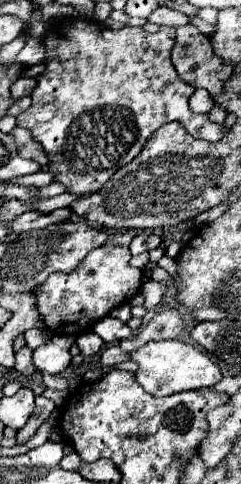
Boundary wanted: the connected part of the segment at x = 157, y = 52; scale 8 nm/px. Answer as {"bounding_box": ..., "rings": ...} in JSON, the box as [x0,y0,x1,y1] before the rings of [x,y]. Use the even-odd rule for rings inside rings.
{"bounding_box":[16,17,224,193],"rings":[[[73,17],[65,18],[62,20],[67,20],[65,22],[56,21],[54,24],[60,24],[60,29],[54,29],[48,33],[48,37],[44,38],[44,46],[46,50],[46,57],[43,63],[46,63],[46,71],[36,77],[38,85],[36,89],[32,91],[32,105],[22,111],[16,119],[18,119],[18,127],[26,127],[32,131],[34,139],[38,143],[42,143],[44,151],[48,153],[50,157],[50,171],[56,175],[56,181],[64,183],[68,187],[68,191],[72,193],[86,193],[86,191],[98,191],[120,167],[128,165],[144,147],[144,143],[148,141],[148,137],[164,123],[168,121],[178,121],[184,125],[184,129],[196,137],[196,139],[208,139],[208,141],[218,141],[224,137],[224,127],[222,125],[216,125],[216,123],[210,123],[206,115],[198,115],[198,113],[192,113],[190,107],[188,107],[188,99],[190,95],[194,93],[194,87],[180,81],[178,79],[178,73],[170,61],[170,49],[174,47],[174,27],[162,27],[158,33],[144,33],[142,27],[124,27],[120,31],[110,31],[110,29],[104,29],[100,23],[92,21],[90,19],[76,19]]]}

